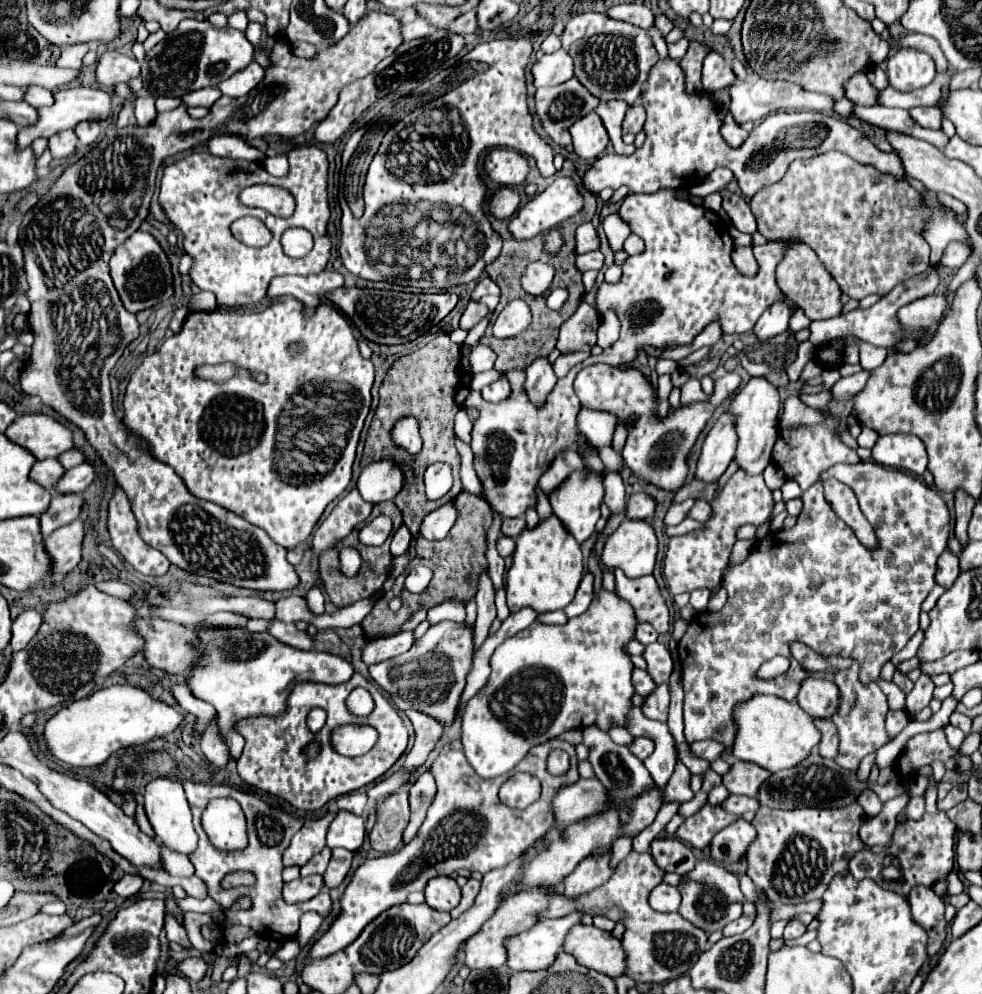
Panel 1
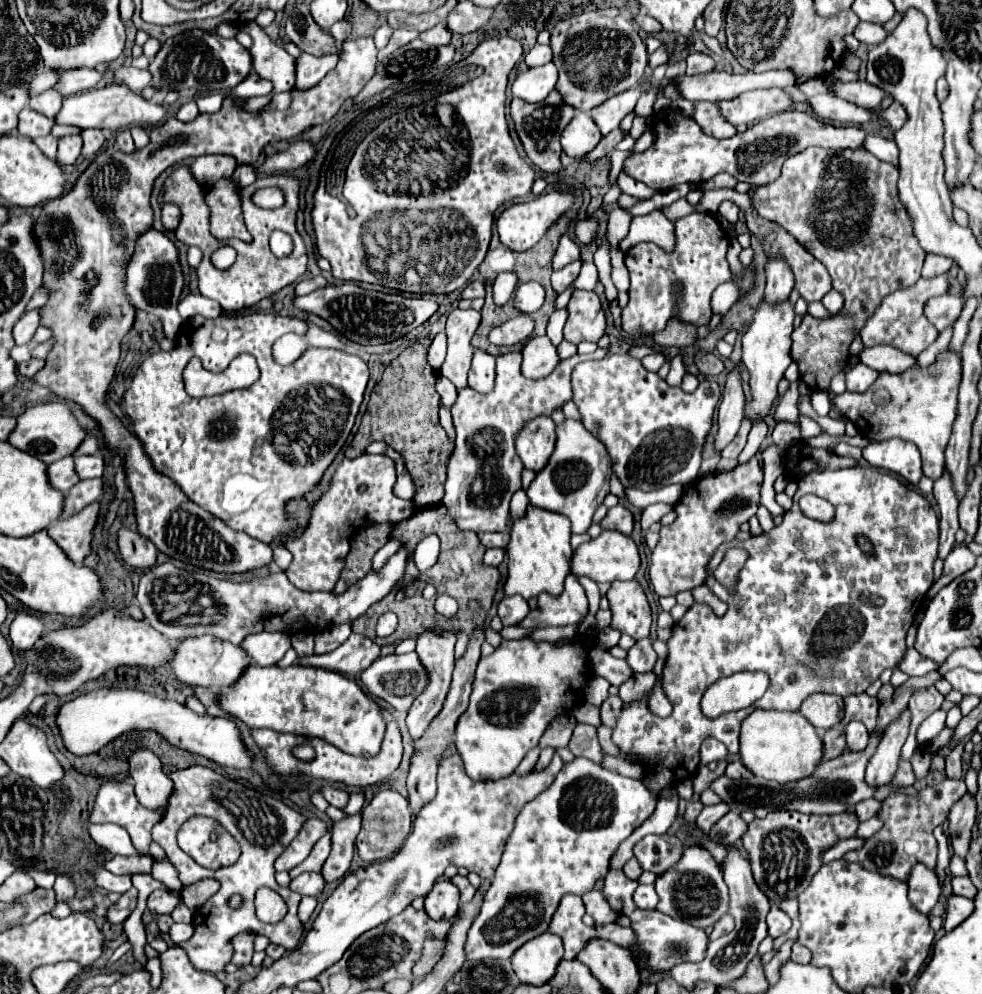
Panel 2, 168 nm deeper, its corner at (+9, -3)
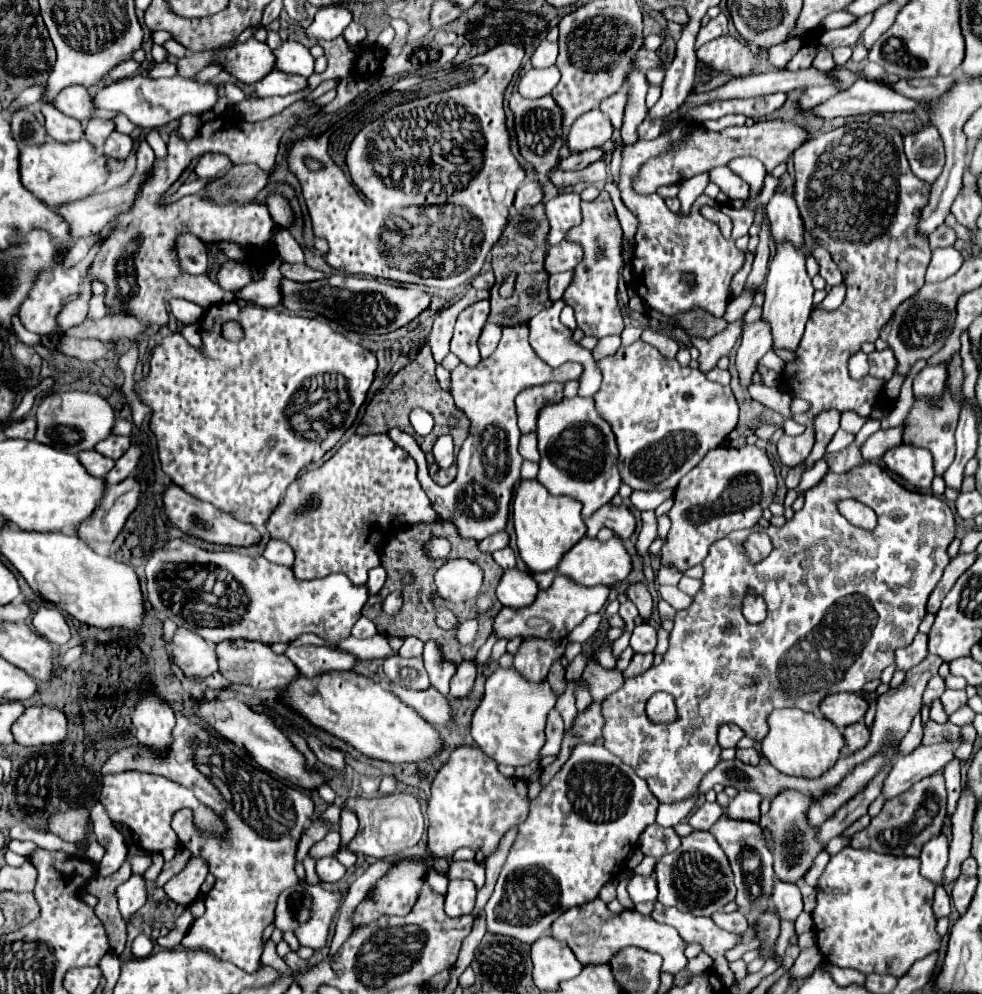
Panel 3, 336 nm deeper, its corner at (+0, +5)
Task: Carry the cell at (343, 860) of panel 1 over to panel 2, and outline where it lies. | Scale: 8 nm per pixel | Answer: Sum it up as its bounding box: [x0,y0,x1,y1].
[321,814,361,882]

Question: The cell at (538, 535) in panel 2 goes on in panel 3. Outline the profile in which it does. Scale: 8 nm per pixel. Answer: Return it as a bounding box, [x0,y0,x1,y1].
[514,478,586,574]

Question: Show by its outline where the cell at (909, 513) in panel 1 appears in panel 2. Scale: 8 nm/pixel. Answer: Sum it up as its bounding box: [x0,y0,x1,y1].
[613,466,939,794]

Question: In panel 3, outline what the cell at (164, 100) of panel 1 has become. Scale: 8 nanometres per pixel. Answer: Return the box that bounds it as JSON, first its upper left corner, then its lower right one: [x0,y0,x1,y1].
[194,64,222,83]

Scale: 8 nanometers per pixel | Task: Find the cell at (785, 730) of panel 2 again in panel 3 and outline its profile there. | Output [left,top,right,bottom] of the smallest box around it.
[762,708,844,778]

